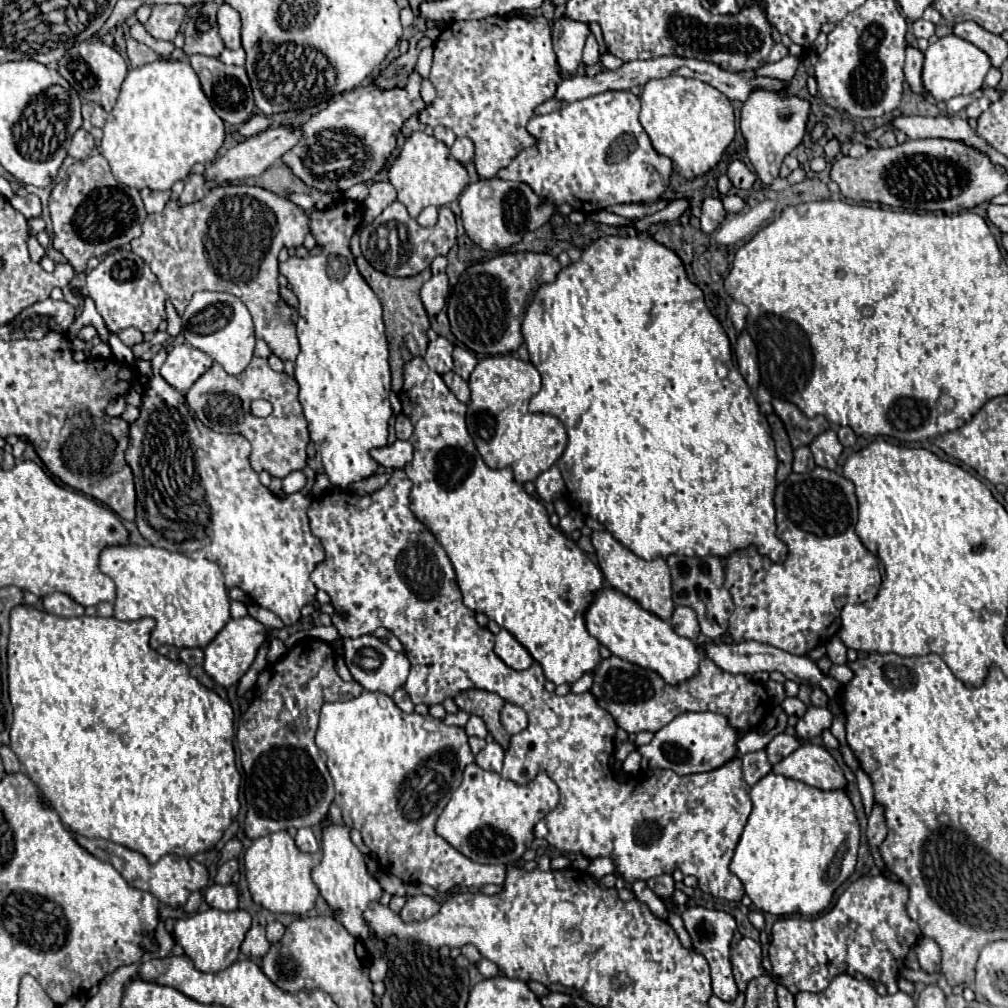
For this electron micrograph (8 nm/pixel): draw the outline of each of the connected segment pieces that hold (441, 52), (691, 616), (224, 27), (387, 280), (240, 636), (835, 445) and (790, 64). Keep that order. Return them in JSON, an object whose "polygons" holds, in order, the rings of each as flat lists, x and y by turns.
{"polygons":[[[489,16,481,20,451,22,443,28,441,36,433,44,433,66,429,80,437,90,437,98,419,112,419,122,427,126,451,128,457,136,467,136,475,144,475,166,481,178,495,178,497,172,511,164,511,160,523,150,535,144,535,138,527,132,527,122,533,116,533,108,555,96,561,82,553,44,551,28,543,16]],[[677,606,669,624,675,628,675,632,683,638,689,638,689,640,697,640,699,638,699,622,697,622,697,616,695,612,689,608,689,606]],[[221,4,217,12,217,24,219,24,219,36,223,44,231,50,241,48,241,18,239,12,233,10,229,4]],[[357,258,357,268,361,276,367,280,367,284,373,288,377,298,383,302,383,320,385,320,385,330,389,340,389,366,391,366,391,378,393,378,391,388,399,392,403,386,403,364,415,356,423,356,429,342,425,334,429,330,429,320,419,300,419,290,421,290,421,284,431,278,431,270,419,272,417,276,411,276,411,278,393,278,383,272,377,272,365,258]],[[245,616,239,620,229,620,225,624,225,628,205,648,205,662,203,662,205,672,223,688,237,684,241,680,241,676,253,664,253,660,257,656,257,648,263,644,263,640,265,640,265,626,261,622,257,622,255,618]],[[825,430,821,432,811,444,809,444,811,452,813,452,813,458,815,458,815,464,817,466,823,466,823,468,829,468,829,470,837,470,837,458,843,450,841,442,837,440,837,434,835,430]],[[785,56,781,58,779,62,773,62,773,64,765,64,761,68,755,70,757,76,765,76,765,78,775,78,775,80,781,80,785,84,789,84,795,76,795,70,797,70,797,64,799,64,799,58,795,56]]]}

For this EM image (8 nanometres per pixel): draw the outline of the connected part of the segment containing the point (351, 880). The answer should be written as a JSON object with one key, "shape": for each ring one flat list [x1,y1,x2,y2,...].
{"shape":[[325,824,321,830,321,850,323,858,317,868,313,868,313,882,317,884,327,906,339,912,339,922,359,940,369,936,369,928,363,920,363,910,381,898,383,890,379,882,367,872,363,852,351,842,351,828,339,824]]}

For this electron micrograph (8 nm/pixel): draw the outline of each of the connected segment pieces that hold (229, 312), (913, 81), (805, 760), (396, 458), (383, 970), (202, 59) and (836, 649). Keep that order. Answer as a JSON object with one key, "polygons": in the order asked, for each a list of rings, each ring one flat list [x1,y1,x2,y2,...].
{"polygons":[[[197,292,183,312,183,336,193,346,219,362,227,374,241,374,253,358,253,320,245,304,225,292]],[[907,46,907,58,905,58,905,80,911,84,913,92,923,92,921,84,921,70,923,70,923,54,919,48]],[[811,742,801,744,785,760,775,764,773,772,783,774,793,780,801,780,821,790,833,790,833,788,847,786,847,780,839,764,835,762,835,758,823,746,815,746]],[[397,440,395,444,375,448,369,454,383,468,403,468,413,458,413,446,411,446,411,442]],[[383,956,383,958,374,960,372,962,369,978,371,978,371,982,379,982,379,980,383,980,387,973,387,958]],[[193,54,189,58,191,68,195,70,195,74,201,80,201,88,205,92,205,96,209,98,215,114,229,122,229,124,243,124,249,120,251,112,253,112,253,94,251,94,251,86,249,86,249,78,245,68,241,66,227,66,223,64,219,58,211,58,211,56,201,56,201,54]],[[833,636,833,638,827,642,827,658,829,658,833,664,847,664,845,652,847,652,847,648,845,648,845,644,841,642,839,636]]]}

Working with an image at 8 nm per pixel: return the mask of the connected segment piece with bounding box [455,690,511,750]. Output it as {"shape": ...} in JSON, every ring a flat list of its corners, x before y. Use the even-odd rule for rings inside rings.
{"shape":[[467,690,455,698,455,704,465,712,483,718,487,732,495,738,495,742,501,744,505,750,509,748,511,736,505,732,505,728,499,722,499,710,505,704,505,700,501,696,497,696,493,692,485,692,485,690]]}

